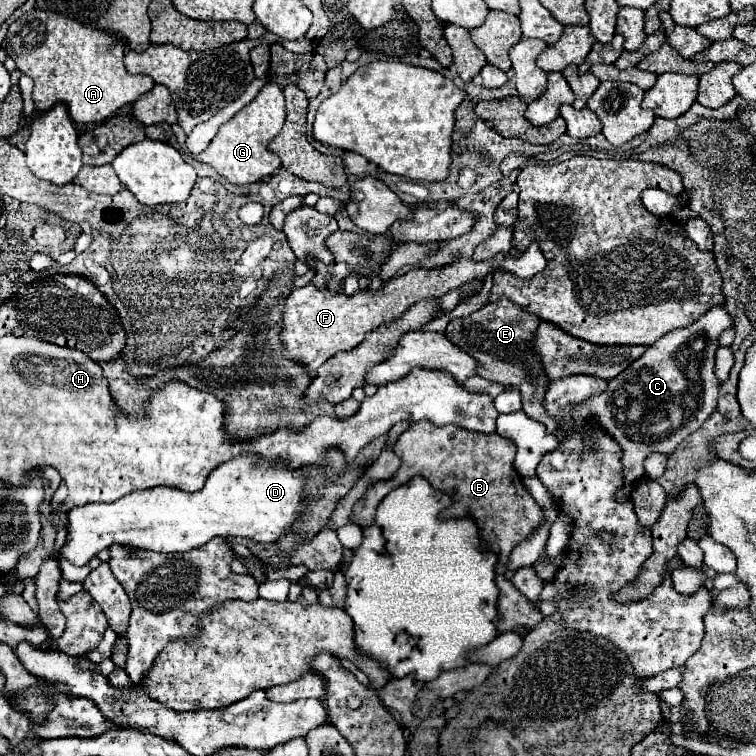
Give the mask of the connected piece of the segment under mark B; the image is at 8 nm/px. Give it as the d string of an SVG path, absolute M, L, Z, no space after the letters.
M427 420L419 422L419 424L413 424L409 426L401 436L399 440L395 442L395 454L401 458L401 468L397 470L397 474L387 480L387 482L377 482L369 488L369 492L357 500L357 504L353 506L353 514L351 514L351 522L359 524L359 526L367 526L373 522L375 518L375 510L379 506L379 502L397 486L409 482L413 476L423 476L429 480L429 484L433 488L439 488L439 490L445 490L447 494L451 494L453 498L453 506L447 508L447 512L443 512L445 518L461 518L465 516L467 512L473 514L473 518L477 520L479 524L479 530L481 530L481 538L483 542L499 554L499 558L509 558L513 548L525 540L529 536L529 532L543 520L543 512L541 508L535 504L535 500L531 498L531 494L527 492L525 484L523 484L523 478L517 476L517 472L513 470L513 456L515 456L515 450L513 450L513 442L507 440L505 436L499 436L497 432L493 434L481 434L481 432L469 432L465 428L459 428L459 426L435 426L435 424L427 424Z

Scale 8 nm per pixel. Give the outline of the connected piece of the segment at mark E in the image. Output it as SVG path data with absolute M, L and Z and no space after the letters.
M499 298L497 302L489 302L469 316L449 320L447 336L455 346L463 348L465 352L471 352L471 356L475 356L483 364L483 368L479 368L477 372L481 378L499 382L503 386L507 384L517 386L521 392L523 410L527 412L527 416L535 420L543 420L543 424L547 424L547 428L555 432L557 424L555 420L551 420L551 416L547 416L543 408L543 394L547 390L549 380L539 360L535 358L533 350L527 350L527 340L531 338L531 332L535 328L537 328L537 318L531 312L523 310L521 306L515 306L507 298Z

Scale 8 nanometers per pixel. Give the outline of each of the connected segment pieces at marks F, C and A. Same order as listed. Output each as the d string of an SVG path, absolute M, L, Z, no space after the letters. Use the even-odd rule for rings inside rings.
M531 242L525 252L519 252L517 256L505 256L499 252L491 260L473 260L467 256L455 256L451 264L445 264L441 268L413 268L403 276L395 276L383 284L381 290L357 290L355 294L347 296L341 290L319 290L313 282L309 282L303 288L295 288L291 296L285 302L285 314L283 314L283 332L281 340L285 342L285 356L299 360L307 364L309 374L315 376L317 368L335 356L337 352L353 350L359 346L369 332L375 328L393 322L393 318L399 318L409 306L417 304L425 298L441 298L449 290L463 288L473 280L483 280L489 272L495 272L499 268L513 272L519 278L531 278L537 272L541 272L547 266L547 260L539 248L537 242Z
M713 306L695 324L669 332L663 336L663 340L657 340L641 358L637 358L633 364L629 364L627 370L615 376L601 396L595 396L575 408L575 416L581 420L595 418L599 424L603 424L605 430L611 430L615 440L619 440L623 448L623 468L627 482L635 482L643 476L643 460L649 452L671 454L681 440L701 428L701 424L717 410L721 382L715 376L715 350L719 348L721 332L731 326L733 316L723 306ZM621 408L627 408L627 416L621 416Z
M45 10L25 12L15 22L11 22L3 48L15 60L17 68L35 80L33 102L35 102L37 110L49 110L61 102L69 108L69 114L71 114L73 122L77 122L77 124L107 120L115 110L119 110L125 104L135 102L141 94L149 92L155 84L149 76L133 76L125 70L125 66L123 66L125 46L113 34L95 30L95 28L87 28L87 26L83 26L71 18L65 18L61 14L53 14L53 12L47 14Z

